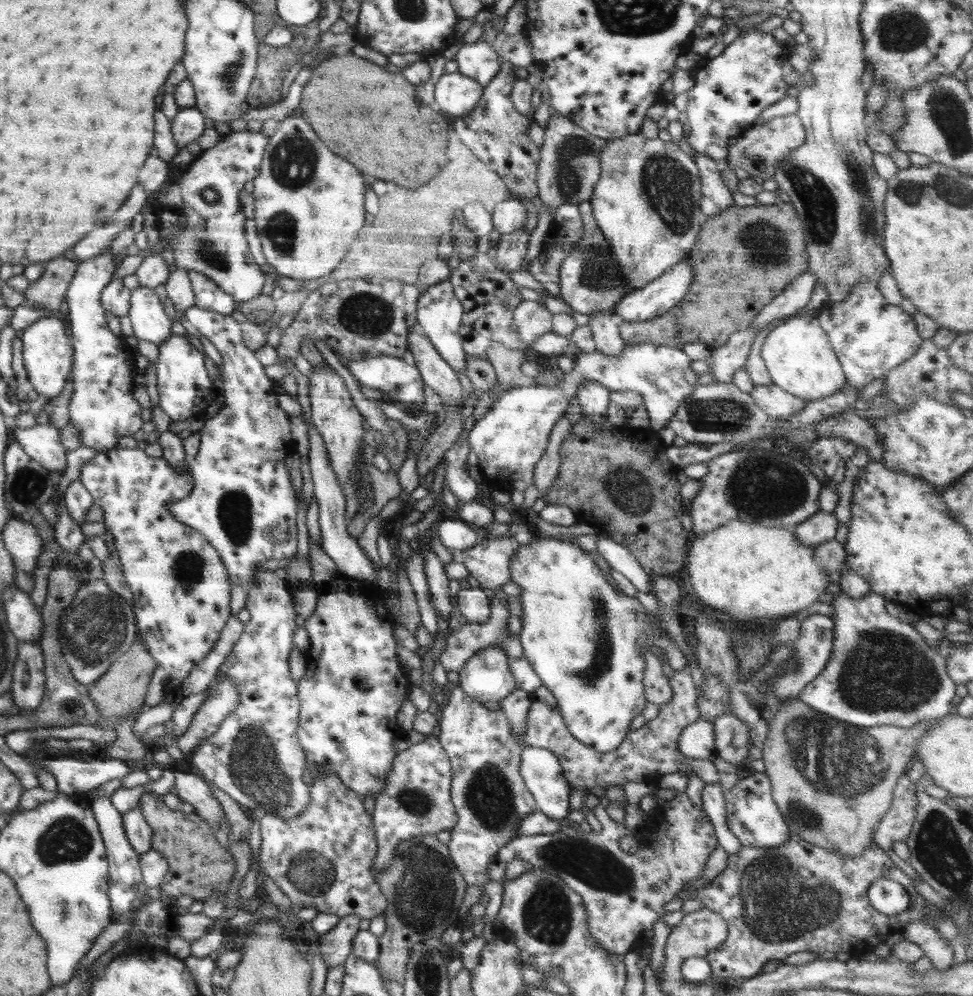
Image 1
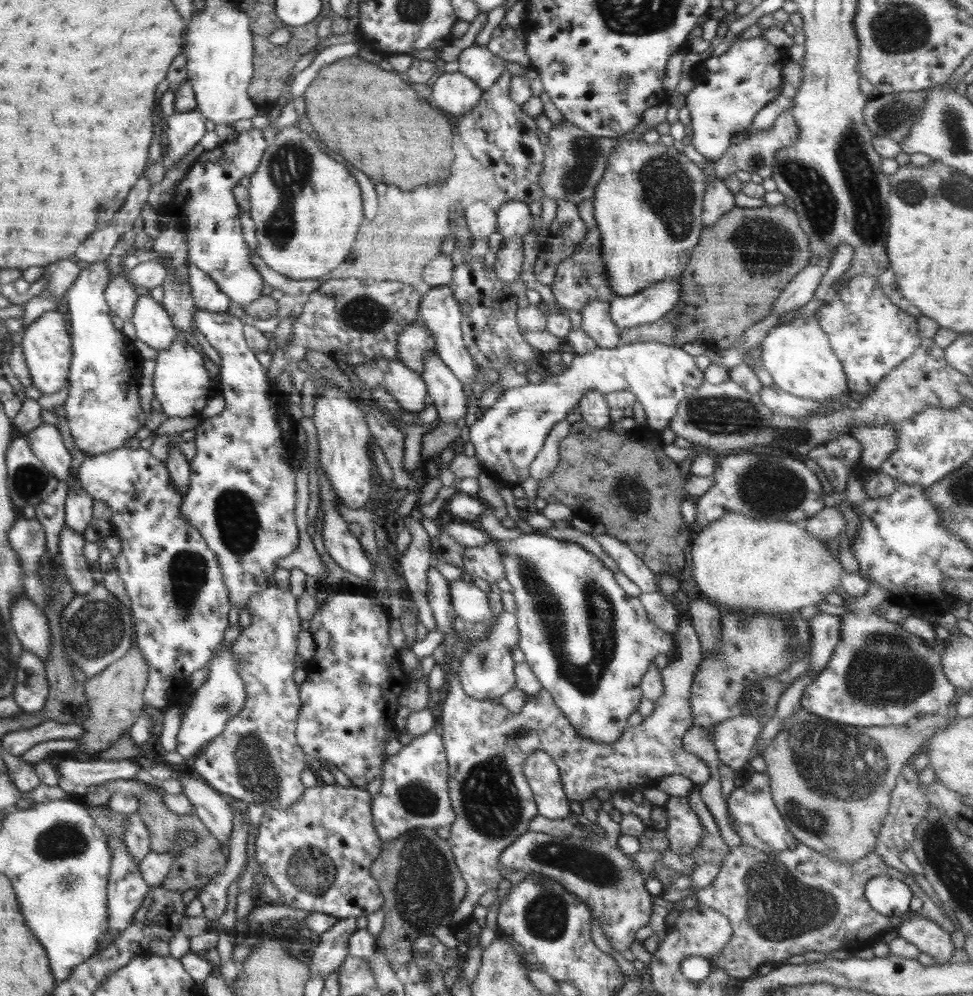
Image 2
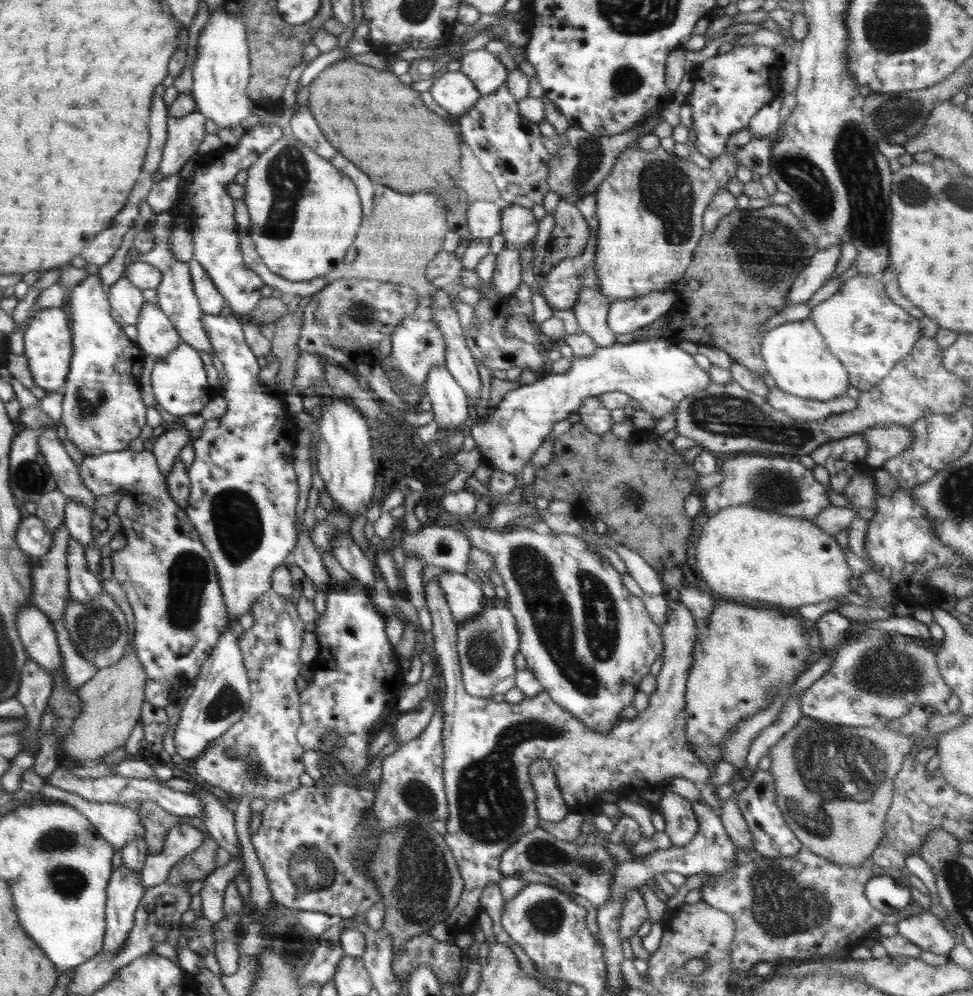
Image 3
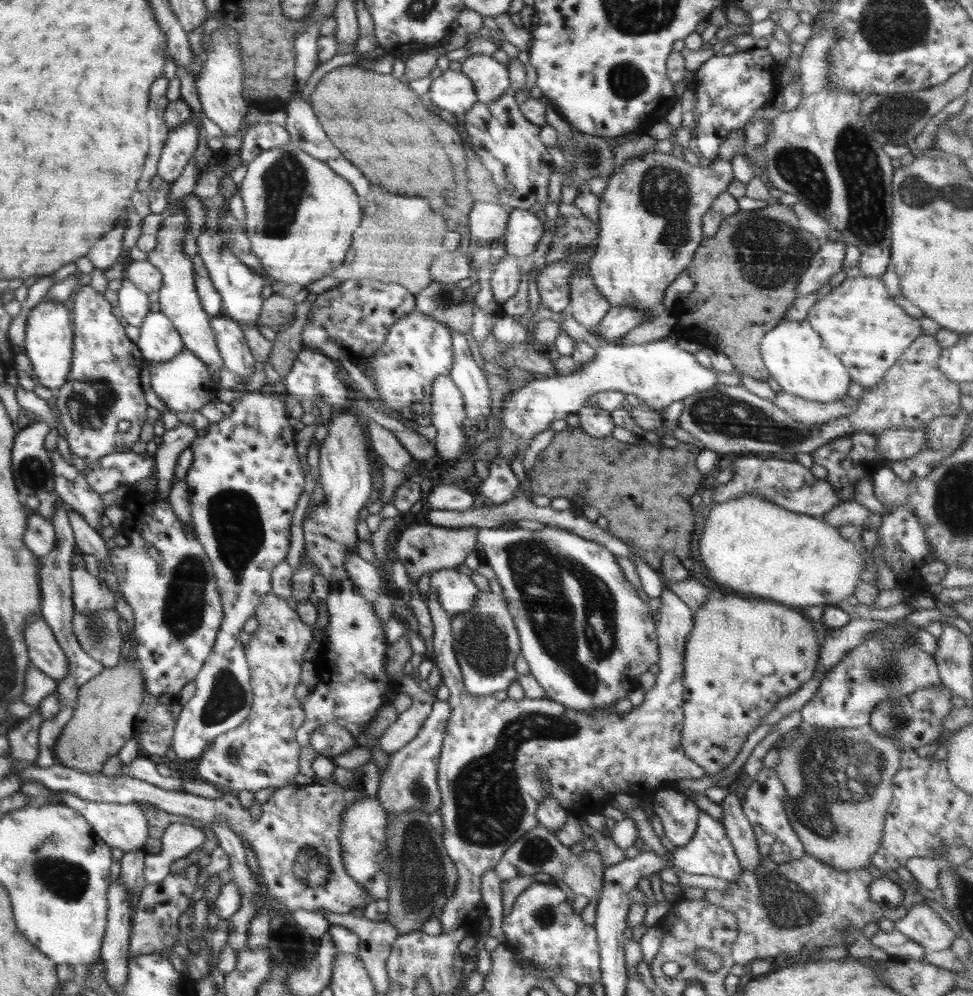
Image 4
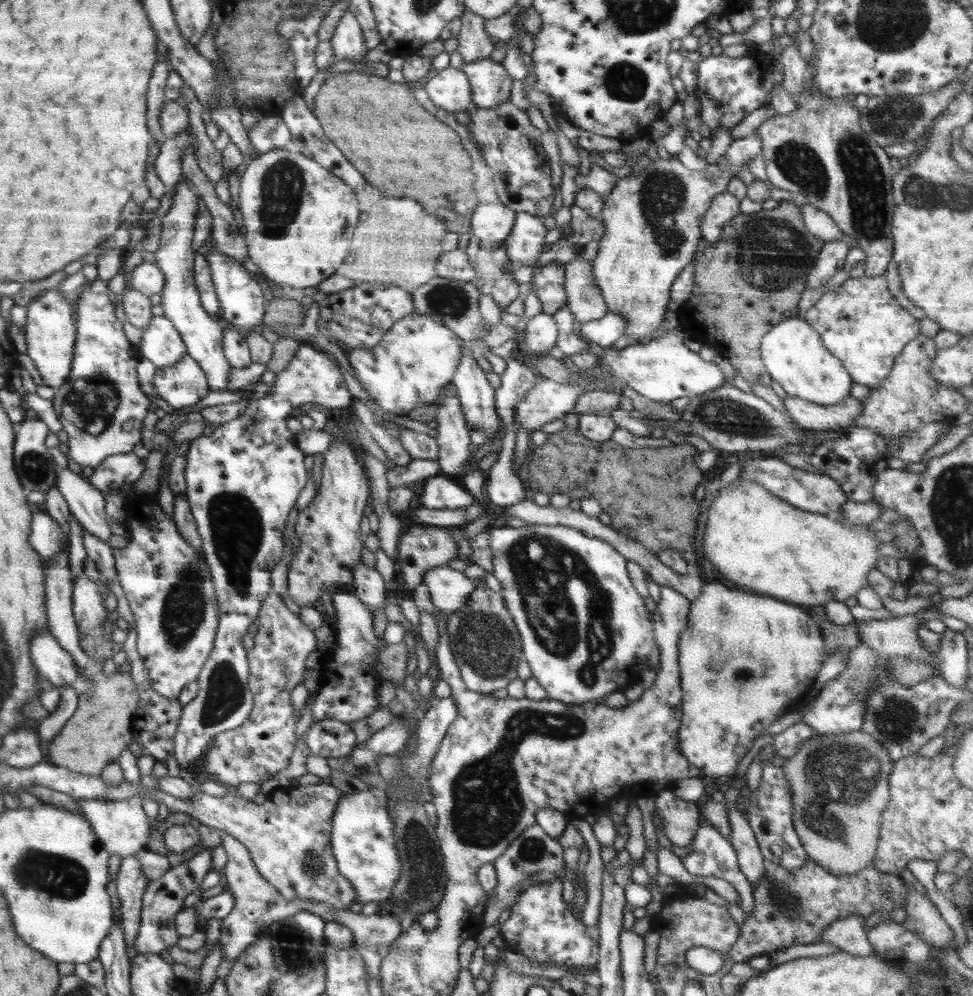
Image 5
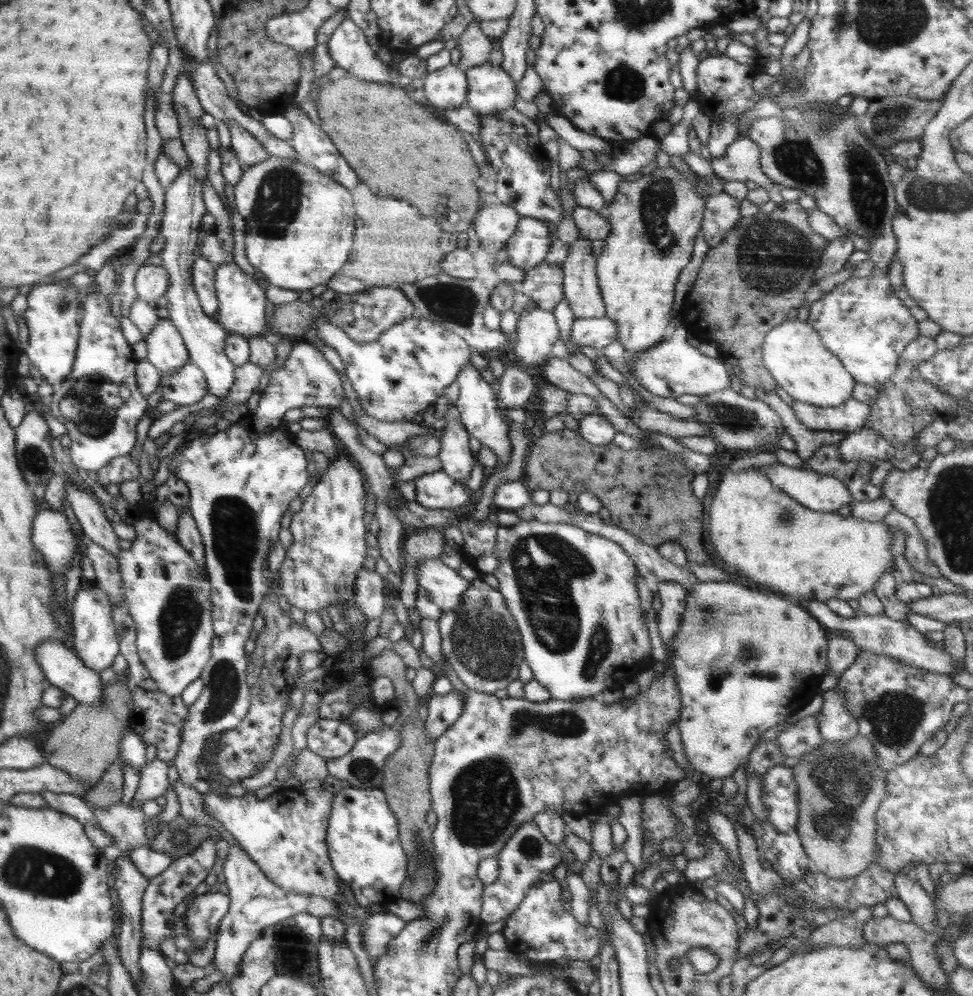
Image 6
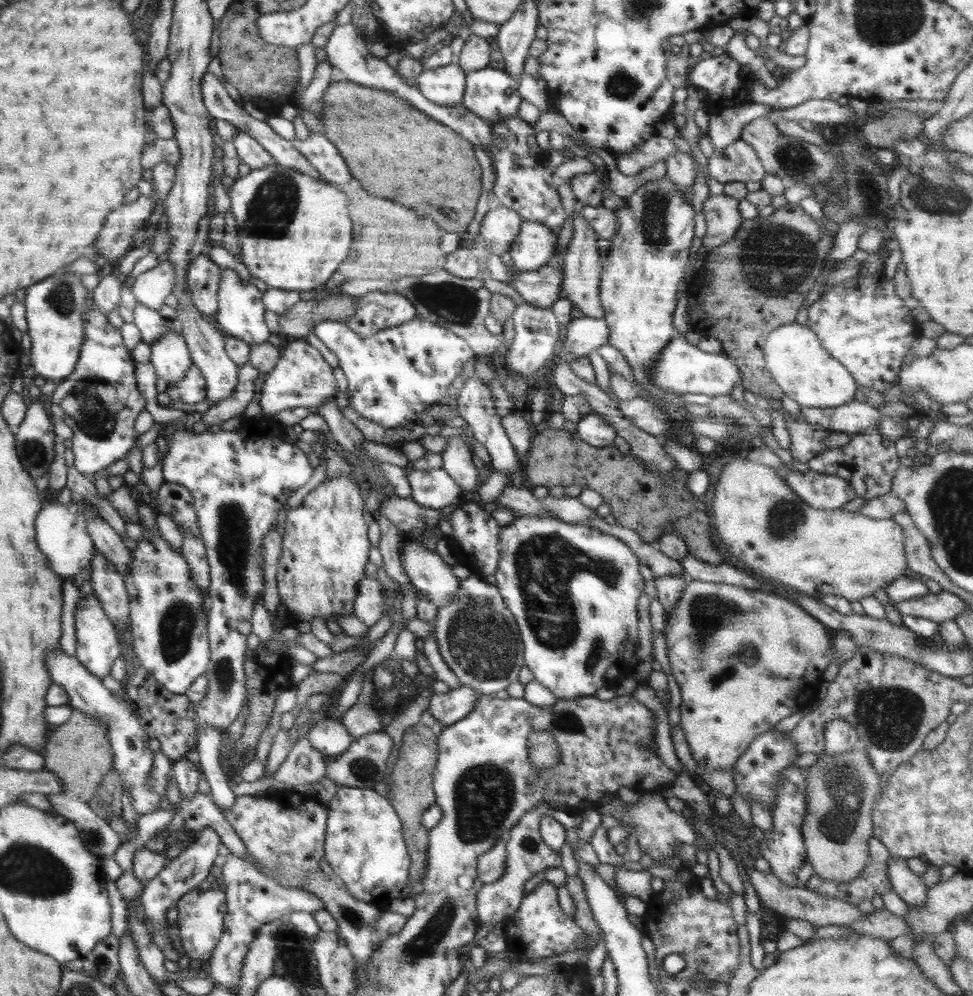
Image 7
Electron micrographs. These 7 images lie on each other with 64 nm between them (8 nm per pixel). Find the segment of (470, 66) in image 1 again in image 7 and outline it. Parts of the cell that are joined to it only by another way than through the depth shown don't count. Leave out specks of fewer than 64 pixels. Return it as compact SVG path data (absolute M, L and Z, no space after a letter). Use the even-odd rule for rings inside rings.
M492 67L467 74L461 103L488 123L515 116L523 101L518 94L519 81L508 72Z

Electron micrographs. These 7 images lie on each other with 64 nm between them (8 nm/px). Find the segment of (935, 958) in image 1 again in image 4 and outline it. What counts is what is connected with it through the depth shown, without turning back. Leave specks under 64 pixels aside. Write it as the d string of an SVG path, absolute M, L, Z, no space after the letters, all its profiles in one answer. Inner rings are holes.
M914 903L909 913L896 922L895 928L919 942L926 951L946 950L956 938L950 925L926 903Z

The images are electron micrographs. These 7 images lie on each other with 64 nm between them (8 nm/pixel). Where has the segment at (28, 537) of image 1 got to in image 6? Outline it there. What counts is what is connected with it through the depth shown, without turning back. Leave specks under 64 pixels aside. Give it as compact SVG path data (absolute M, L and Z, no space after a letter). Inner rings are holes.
M45 509L33 520L33 543L53 572L68 572L77 552L77 536L64 512Z

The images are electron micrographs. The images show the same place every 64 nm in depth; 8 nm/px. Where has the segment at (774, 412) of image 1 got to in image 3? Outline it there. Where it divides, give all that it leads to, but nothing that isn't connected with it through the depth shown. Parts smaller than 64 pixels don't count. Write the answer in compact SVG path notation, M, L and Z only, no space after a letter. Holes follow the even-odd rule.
M770 387L766 400L773 409L783 410L788 416L801 421L820 420L840 412L850 412L856 408L857 400L848 394L833 398L832 400L803 399L784 392L778 387Z

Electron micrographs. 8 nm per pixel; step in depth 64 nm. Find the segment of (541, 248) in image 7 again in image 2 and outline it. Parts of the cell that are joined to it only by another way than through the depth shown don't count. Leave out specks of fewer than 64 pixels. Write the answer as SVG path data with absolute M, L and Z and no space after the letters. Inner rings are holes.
M508 200L496 212L496 228L504 239L522 238L536 229L536 220L528 205L518 200Z

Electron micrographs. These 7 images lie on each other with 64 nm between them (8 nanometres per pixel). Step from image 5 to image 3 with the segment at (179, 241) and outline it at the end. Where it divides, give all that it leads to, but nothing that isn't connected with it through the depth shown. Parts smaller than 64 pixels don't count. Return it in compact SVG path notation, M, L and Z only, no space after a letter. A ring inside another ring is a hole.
M161 216L155 219L152 236L156 242L156 246L146 254L140 254L132 251L132 264L136 262L144 262L150 264L162 273L162 281L157 287L158 306L160 310L168 316L170 322L174 325L174 328L178 331L179 338L182 343L188 344L188 346L194 348L198 353L205 352L209 355L215 353L210 346L210 340L206 336L206 331L203 329L201 321L203 312L199 305L199 300L195 295L194 288L192 288L192 280L190 280L190 270L186 262L179 262L172 250L168 248L168 235L170 235L172 227L171 216Z

